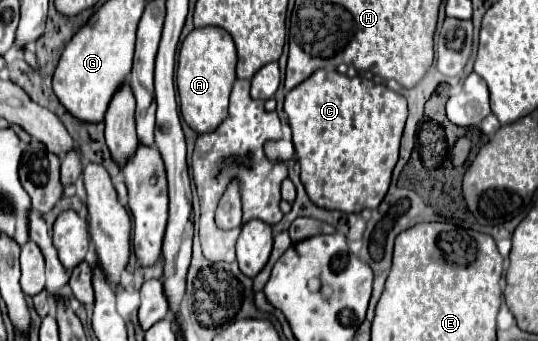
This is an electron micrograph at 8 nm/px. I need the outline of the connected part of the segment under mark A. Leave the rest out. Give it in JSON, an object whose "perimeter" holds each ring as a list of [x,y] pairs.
{"perimeter":[[[201,27],[193,29],[179,49],[177,63],[177,91],[179,91],[179,111],[185,123],[197,133],[215,131],[227,117],[229,93],[235,81],[237,51],[231,35],[221,27]]]}

